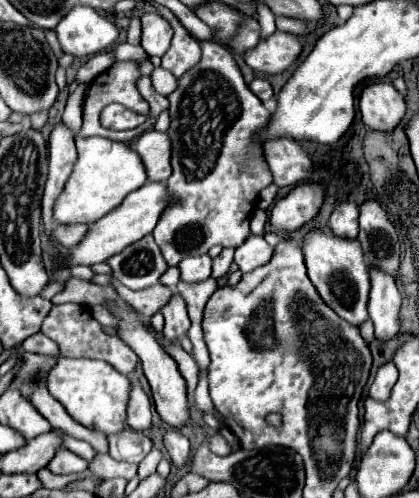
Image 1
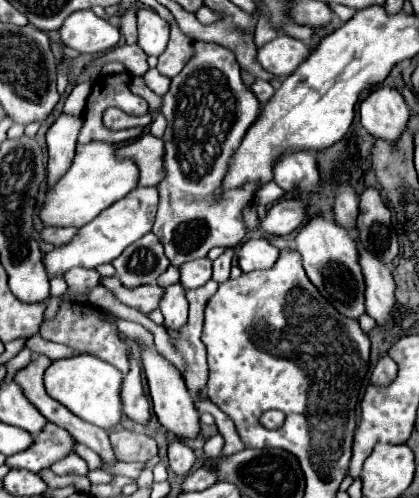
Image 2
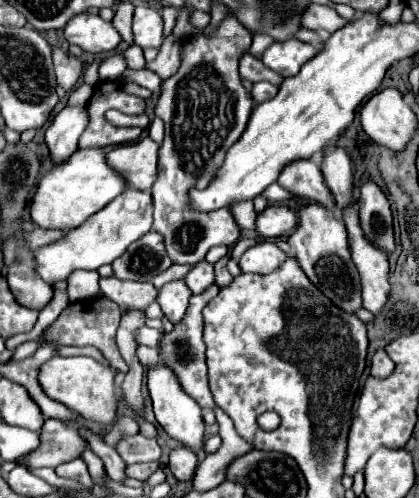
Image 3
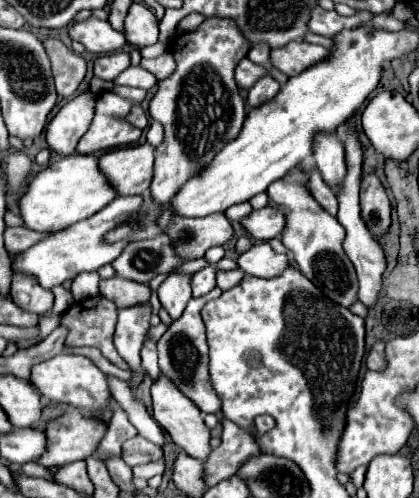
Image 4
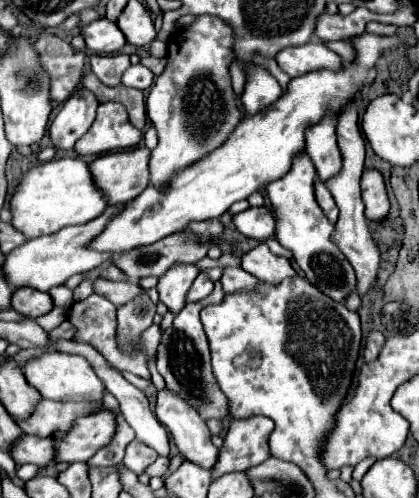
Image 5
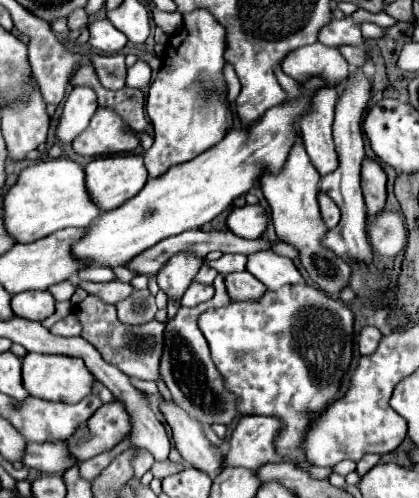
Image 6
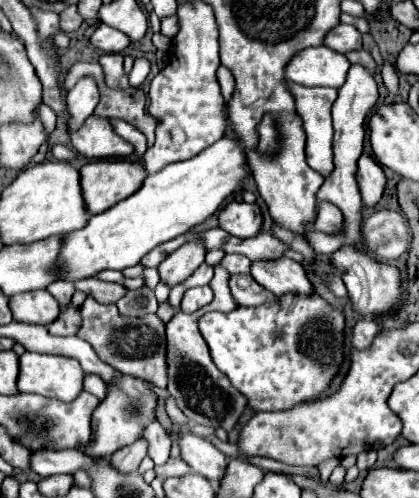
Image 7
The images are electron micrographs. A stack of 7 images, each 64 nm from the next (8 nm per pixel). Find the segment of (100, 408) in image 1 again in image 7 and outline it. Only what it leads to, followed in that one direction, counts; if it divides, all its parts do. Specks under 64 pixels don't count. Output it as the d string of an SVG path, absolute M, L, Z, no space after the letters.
M24 352L20 358L18 390L34 392L46 398L74 400L82 392L84 370L72 358Z

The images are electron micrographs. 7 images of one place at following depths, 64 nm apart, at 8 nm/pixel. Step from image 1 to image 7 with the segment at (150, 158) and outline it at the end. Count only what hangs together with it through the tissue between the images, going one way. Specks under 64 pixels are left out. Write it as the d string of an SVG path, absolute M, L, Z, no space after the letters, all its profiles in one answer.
M96 160L80 168L80 186L86 210L100 214L116 202L134 194L146 178L138 162Z

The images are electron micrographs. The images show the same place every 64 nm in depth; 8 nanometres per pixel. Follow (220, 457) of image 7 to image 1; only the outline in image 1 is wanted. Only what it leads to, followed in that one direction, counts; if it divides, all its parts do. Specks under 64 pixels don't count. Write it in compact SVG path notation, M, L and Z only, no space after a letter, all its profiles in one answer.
M120 302L118 306L114 306L114 314L120 318L120 328L118 328L118 336L130 346L134 348L136 356L140 358L142 362L142 368L144 368L144 374L148 378L148 384L152 388L152 398L154 398L154 406L156 406L156 412L160 414L162 422L166 422L168 426L176 428L176 430L182 430L186 424L192 422L190 418L190 402L188 402L188 396L186 396L186 380L182 378L182 374L178 372L178 366L176 362L162 350L162 346L156 342L156 338L148 332L148 328L130 312L130 308Z

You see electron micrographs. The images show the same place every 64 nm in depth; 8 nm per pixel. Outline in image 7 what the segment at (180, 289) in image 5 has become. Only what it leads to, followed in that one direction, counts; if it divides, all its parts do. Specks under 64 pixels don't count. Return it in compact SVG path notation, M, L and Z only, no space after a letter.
M200 238L182 244L158 266L160 278L170 286L186 280L204 262L204 254L206 254L206 248Z

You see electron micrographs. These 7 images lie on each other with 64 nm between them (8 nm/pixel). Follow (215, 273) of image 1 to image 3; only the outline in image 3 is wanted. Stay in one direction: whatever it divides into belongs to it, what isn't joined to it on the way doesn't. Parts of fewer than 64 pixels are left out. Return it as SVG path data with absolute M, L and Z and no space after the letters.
M218 260L218 262L214 264L214 268L216 268L216 286L226 288L226 286L232 282L232 274L230 274L228 268L226 268L226 260Z

